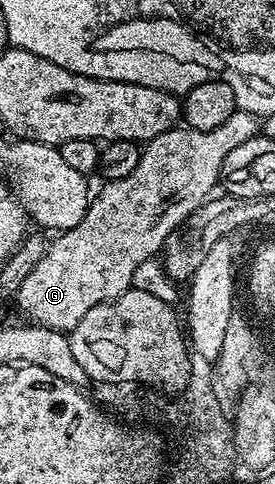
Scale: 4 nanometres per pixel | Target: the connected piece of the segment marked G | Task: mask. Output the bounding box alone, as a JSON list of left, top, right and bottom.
[16,110,259,334]

